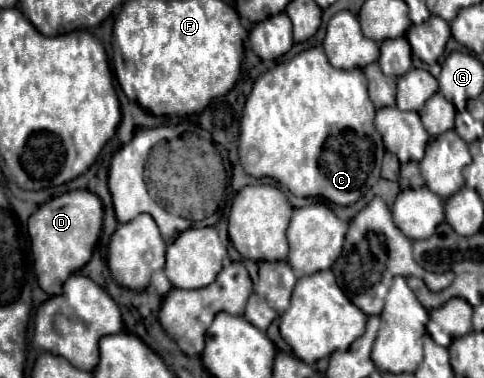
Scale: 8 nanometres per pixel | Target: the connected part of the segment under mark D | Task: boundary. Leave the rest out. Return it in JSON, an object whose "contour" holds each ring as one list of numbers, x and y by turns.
{"contour":[[87,189,71,191,39,205,39,209,29,217,29,237,35,257,35,273,39,287,47,295,61,295,65,279,79,271,94,252,103,221,103,207,95,193]]}

